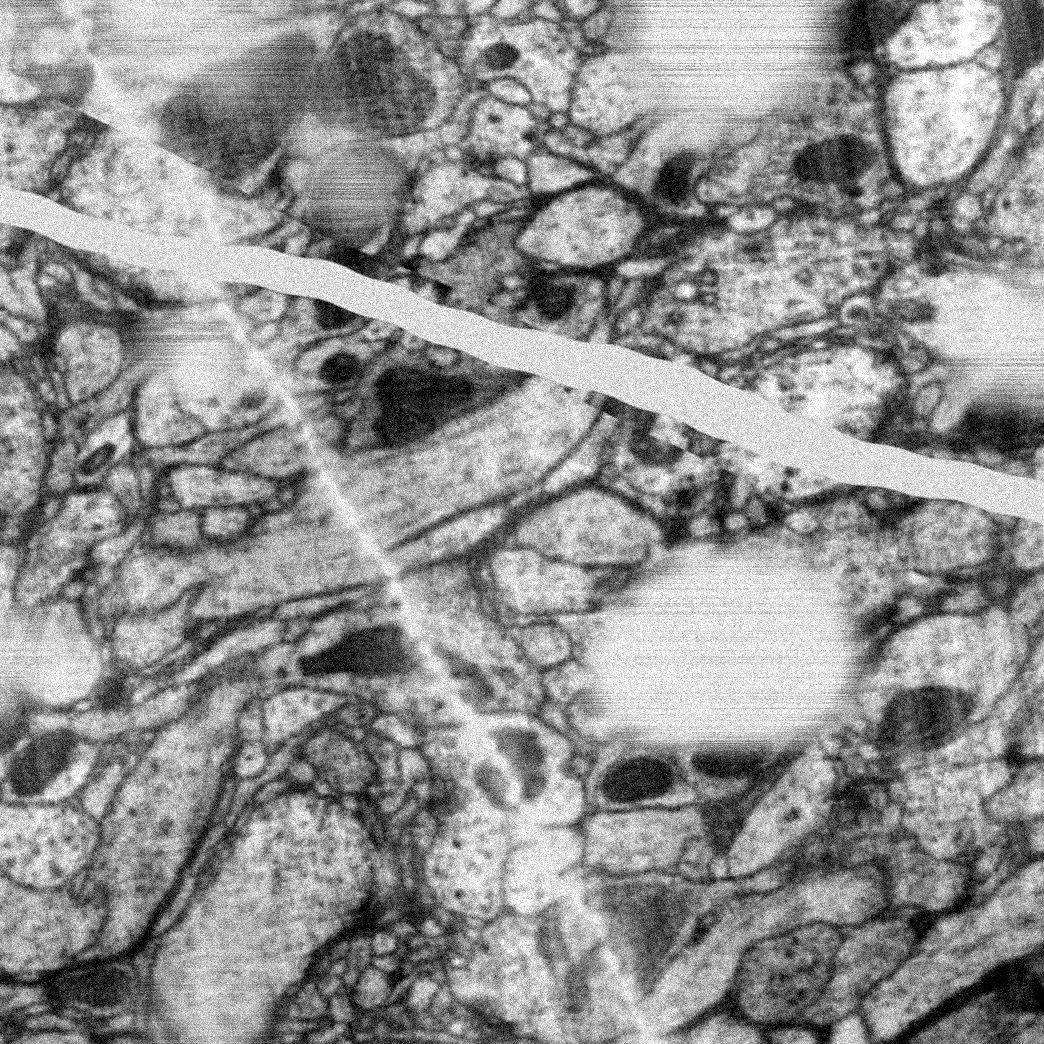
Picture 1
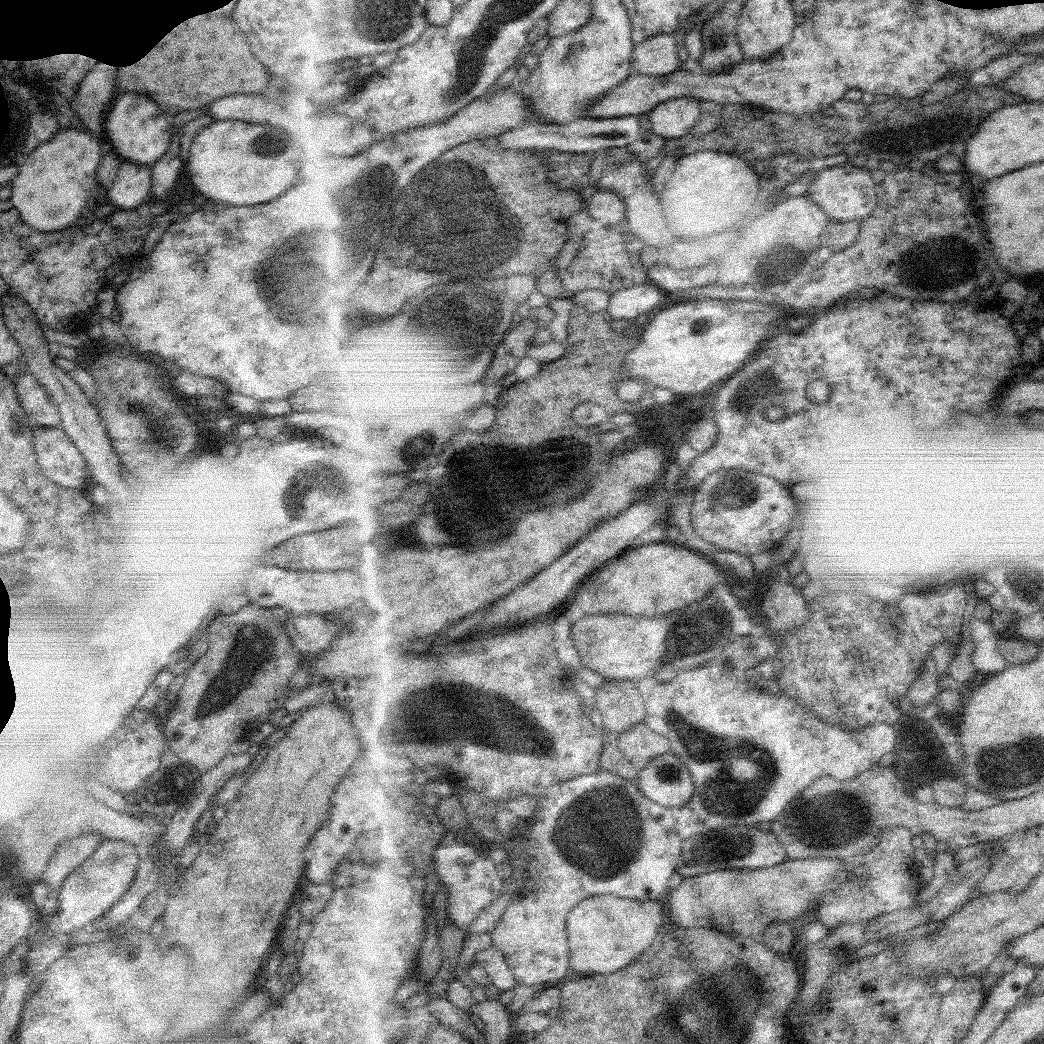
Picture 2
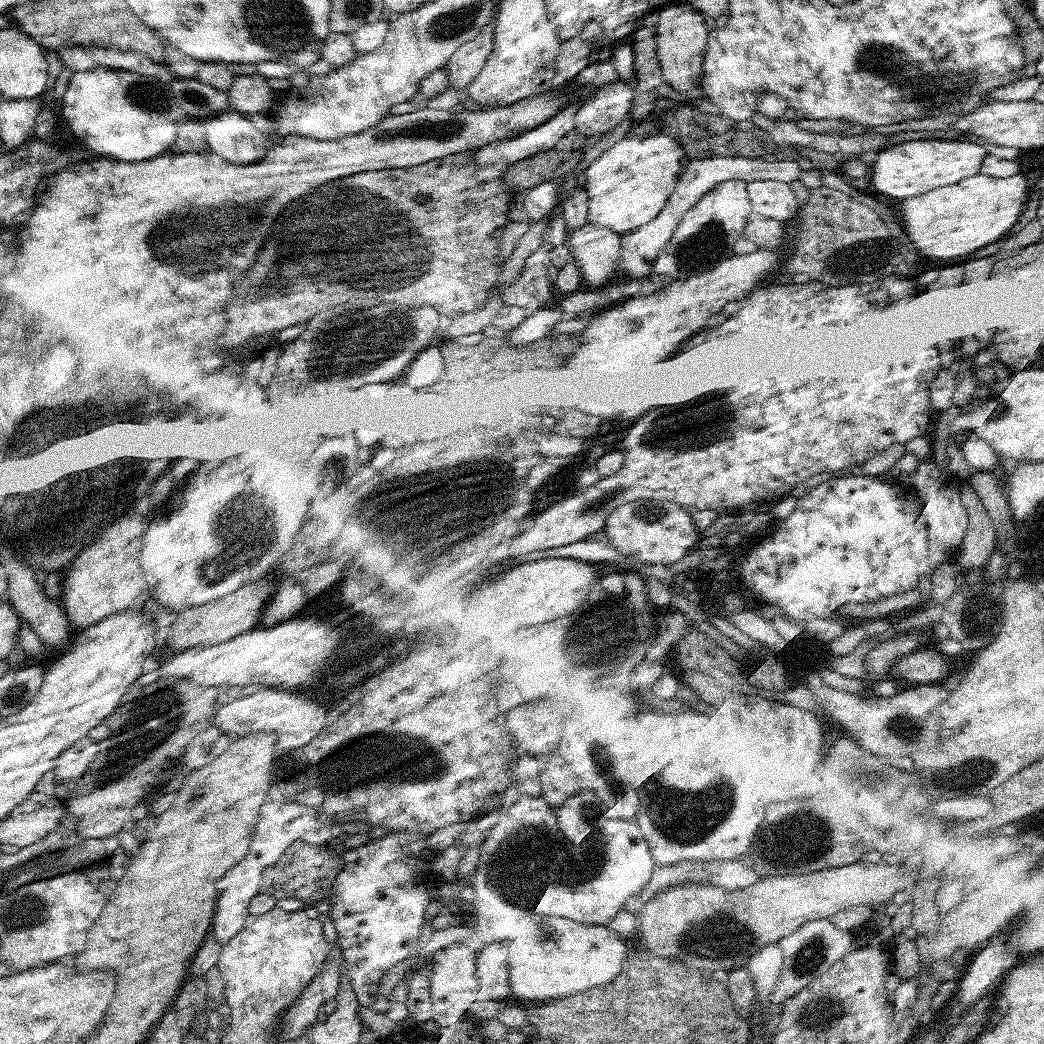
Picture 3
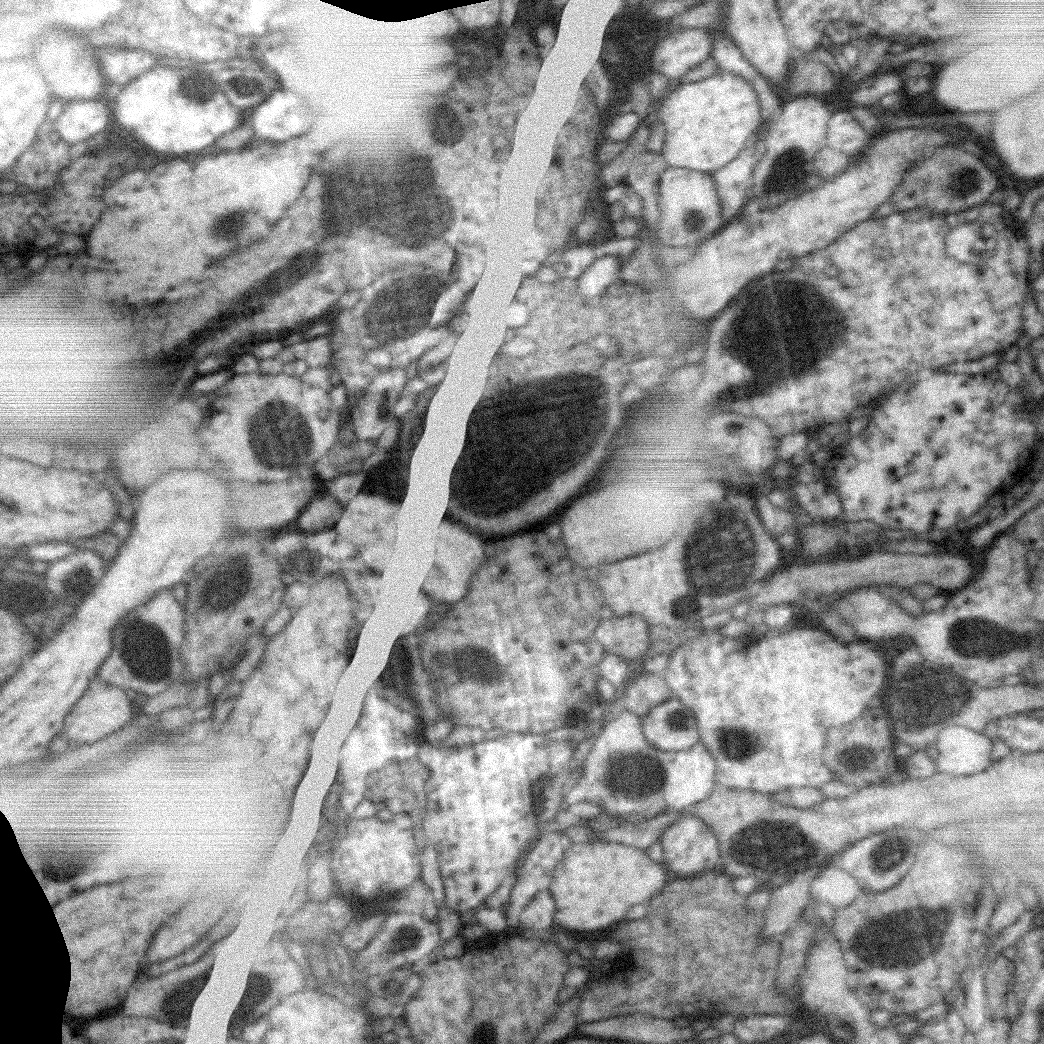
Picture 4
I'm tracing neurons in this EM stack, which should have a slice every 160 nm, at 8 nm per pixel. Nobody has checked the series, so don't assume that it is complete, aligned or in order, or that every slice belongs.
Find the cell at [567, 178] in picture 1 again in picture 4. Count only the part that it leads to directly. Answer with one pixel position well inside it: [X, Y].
[603, 272]

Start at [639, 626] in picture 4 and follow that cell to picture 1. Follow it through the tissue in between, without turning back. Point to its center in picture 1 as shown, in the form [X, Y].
[544, 645]

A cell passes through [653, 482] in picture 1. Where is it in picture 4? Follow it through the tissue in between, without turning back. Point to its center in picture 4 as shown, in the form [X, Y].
[748, 440]

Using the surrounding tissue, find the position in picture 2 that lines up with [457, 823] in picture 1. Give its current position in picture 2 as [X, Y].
[525, 880]

